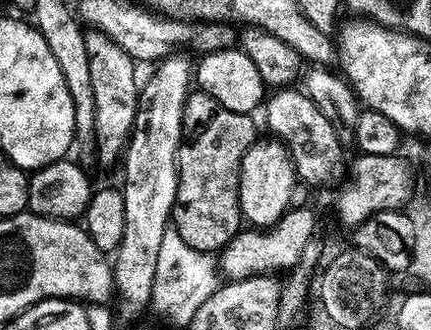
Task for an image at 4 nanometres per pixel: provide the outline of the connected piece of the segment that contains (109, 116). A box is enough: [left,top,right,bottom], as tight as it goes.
[85,28,139,162]

